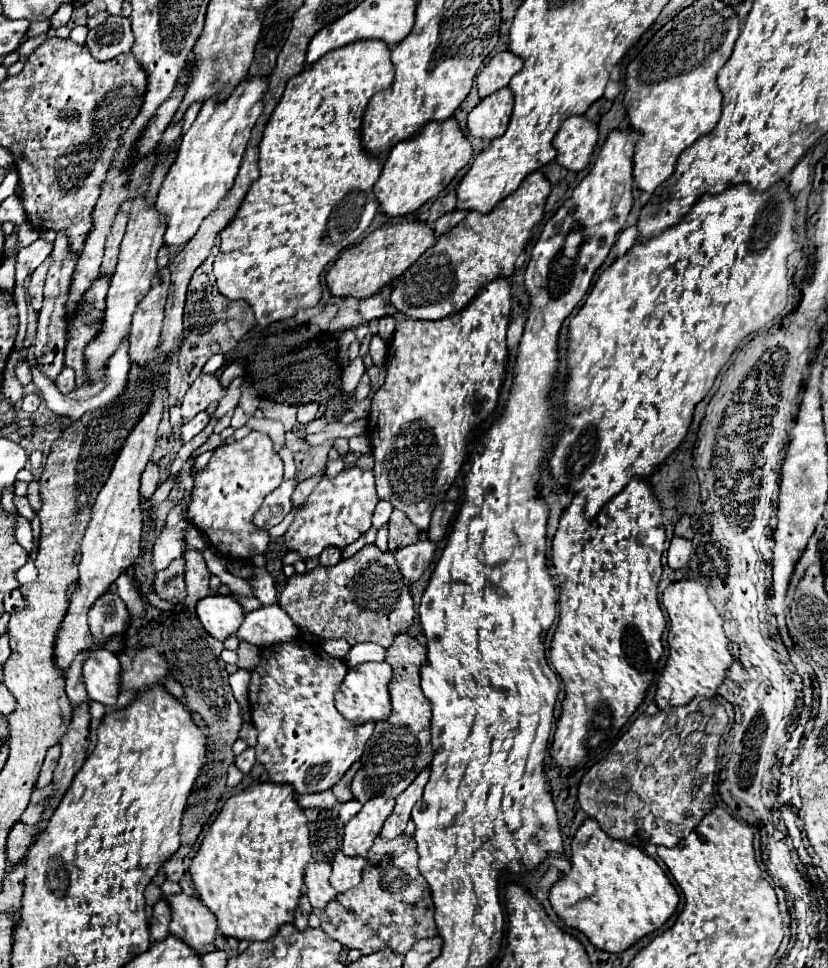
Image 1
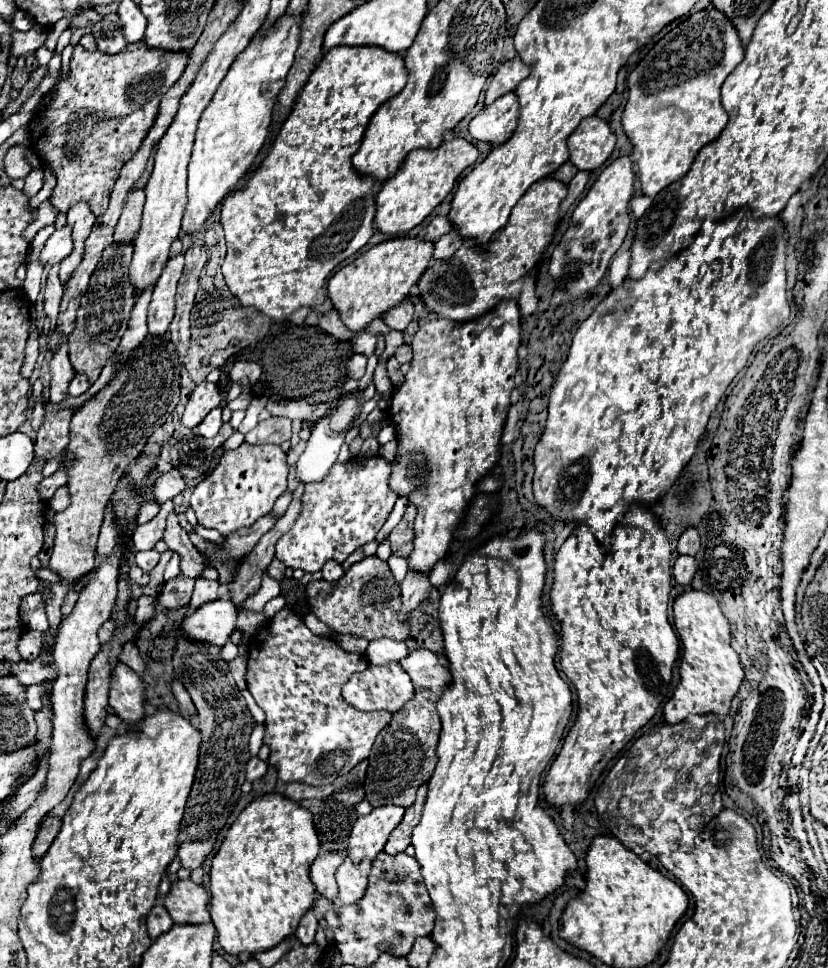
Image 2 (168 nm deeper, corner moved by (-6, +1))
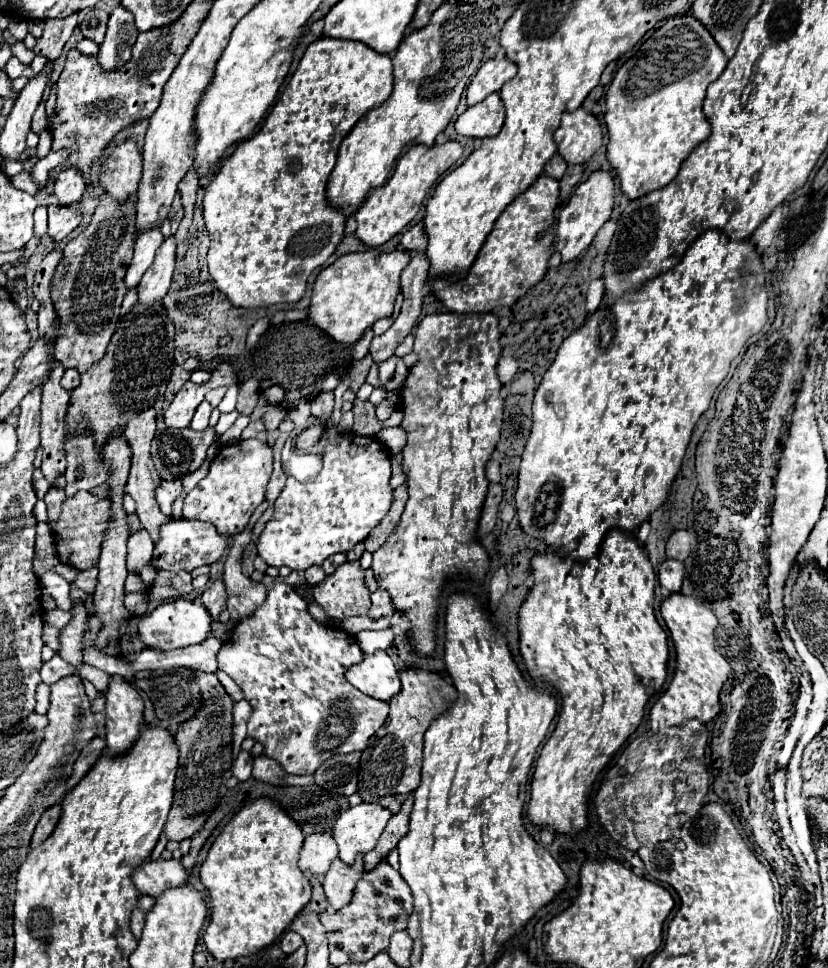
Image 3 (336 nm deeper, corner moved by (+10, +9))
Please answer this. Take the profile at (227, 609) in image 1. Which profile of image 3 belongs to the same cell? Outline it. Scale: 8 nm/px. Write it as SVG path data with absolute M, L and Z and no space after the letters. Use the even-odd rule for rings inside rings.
M178 598L178 600L164 602L158 608L154 608L150 614L142 616L138 622L138 632L146 646L158 650L176 650L176 648L204 642L210 636L210 624L212 624L212 616L204 608L204 604L200 604L198 600Z

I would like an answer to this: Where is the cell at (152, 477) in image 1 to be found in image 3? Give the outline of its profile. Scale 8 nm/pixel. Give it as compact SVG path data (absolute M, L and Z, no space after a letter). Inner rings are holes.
M160 480L156 488L156 500L164 514L172 514L172 502L182 492L180 480Z

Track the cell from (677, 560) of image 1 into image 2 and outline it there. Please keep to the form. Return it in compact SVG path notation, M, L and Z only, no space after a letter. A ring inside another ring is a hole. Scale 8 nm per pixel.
M680 556L674 564L674 580L680 586L690 586L696 572L696 560L692 556Z

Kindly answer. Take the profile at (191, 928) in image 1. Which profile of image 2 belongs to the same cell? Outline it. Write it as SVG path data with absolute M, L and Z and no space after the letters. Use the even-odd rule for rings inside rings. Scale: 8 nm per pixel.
M176 880L166 898L164 906L176 924L208 924L208 894L202 884L194 880Z

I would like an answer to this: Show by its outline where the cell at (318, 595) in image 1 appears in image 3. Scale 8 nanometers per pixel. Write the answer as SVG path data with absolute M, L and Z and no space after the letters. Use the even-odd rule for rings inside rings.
M358 560L344 562L332 576L312 586L316 604L334 620L366 616L370 608L370 590L364 584L364 568Z

